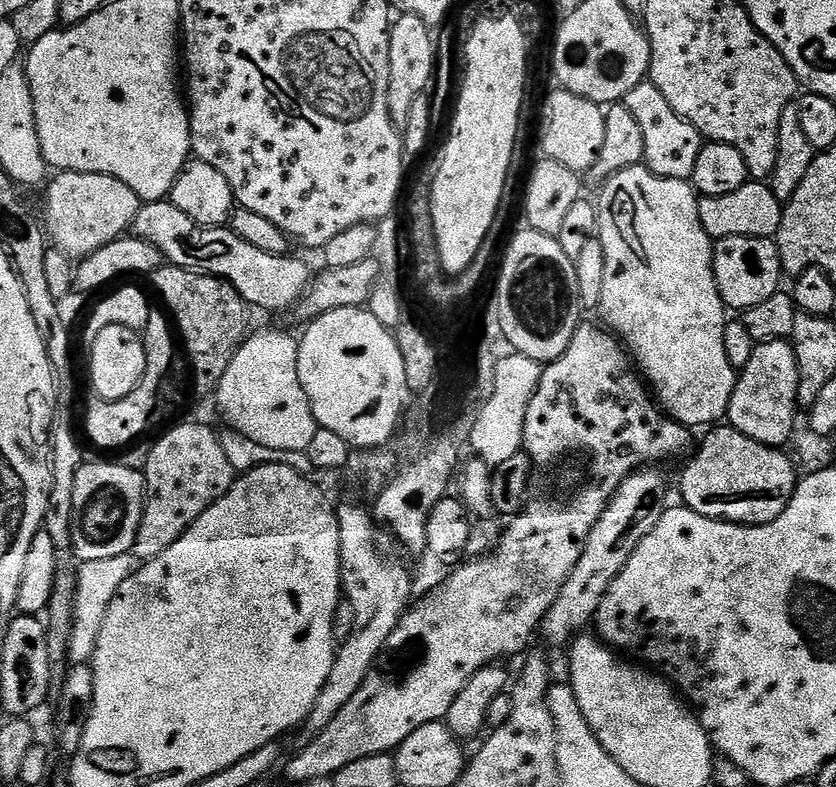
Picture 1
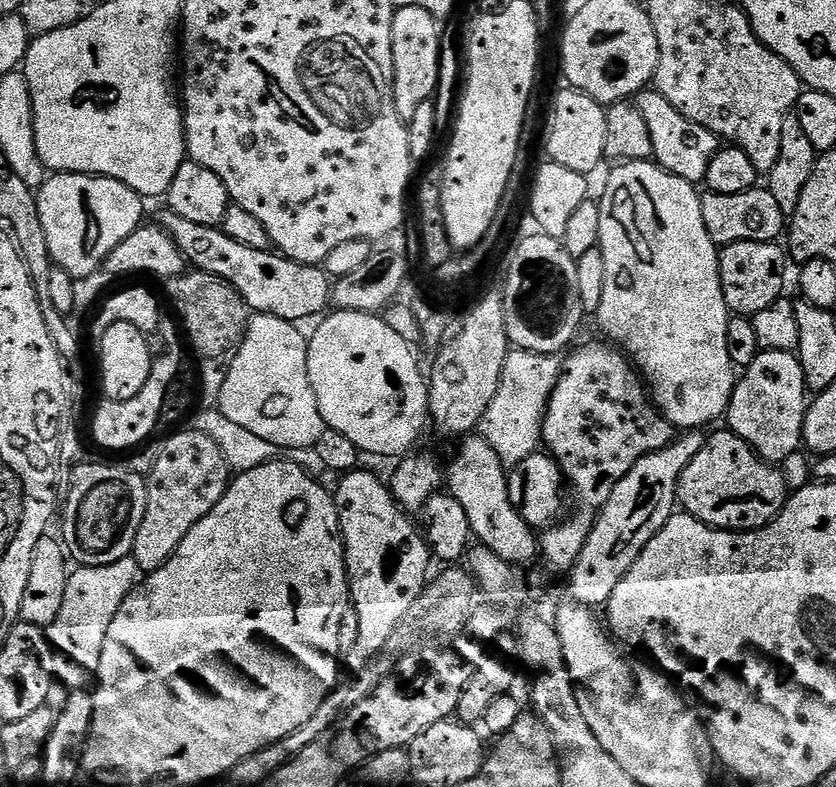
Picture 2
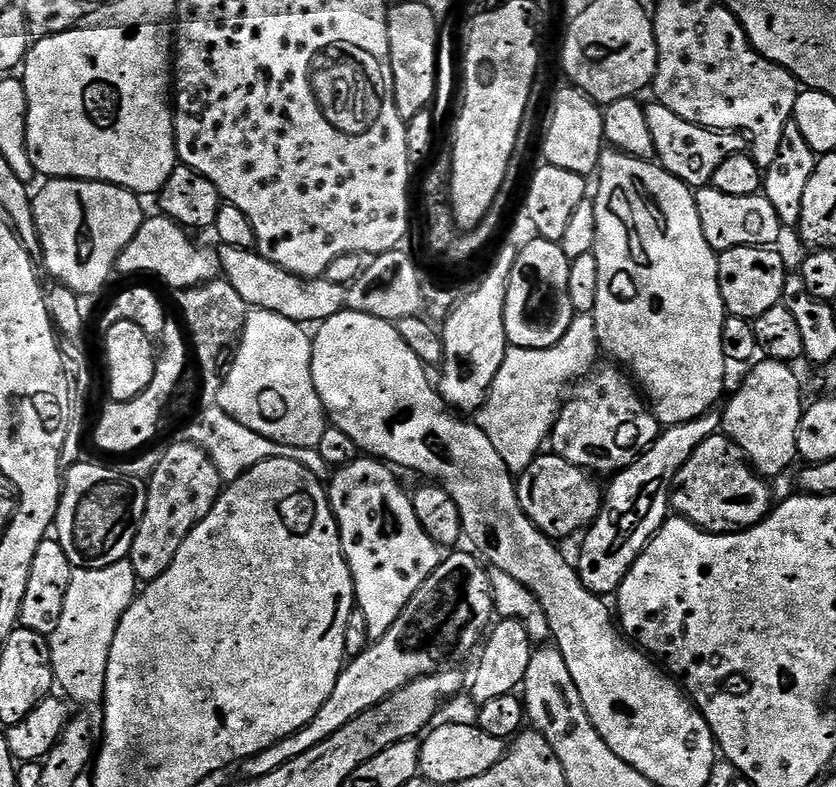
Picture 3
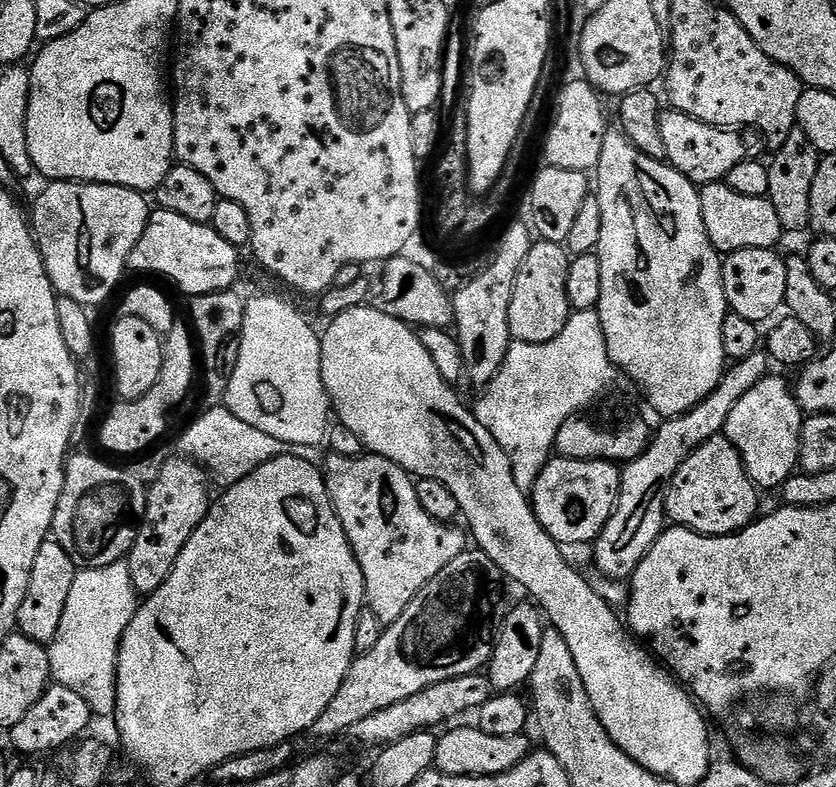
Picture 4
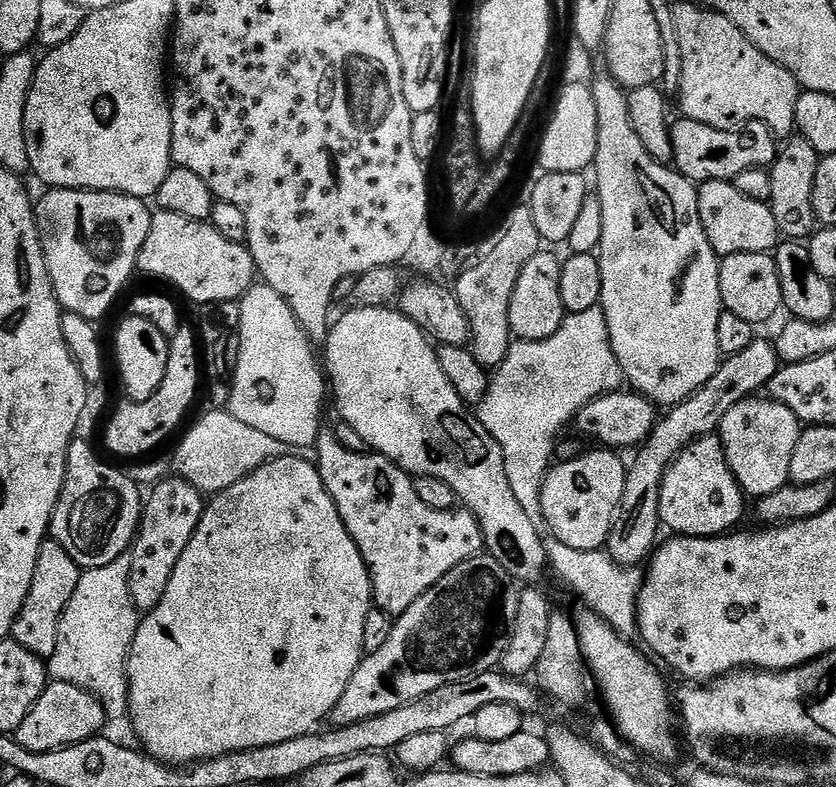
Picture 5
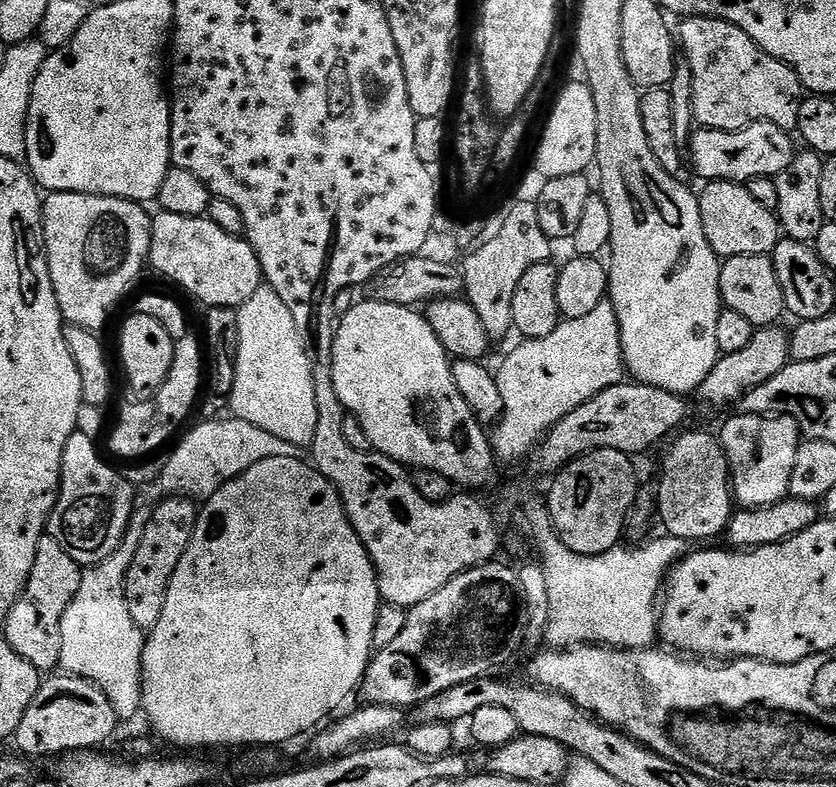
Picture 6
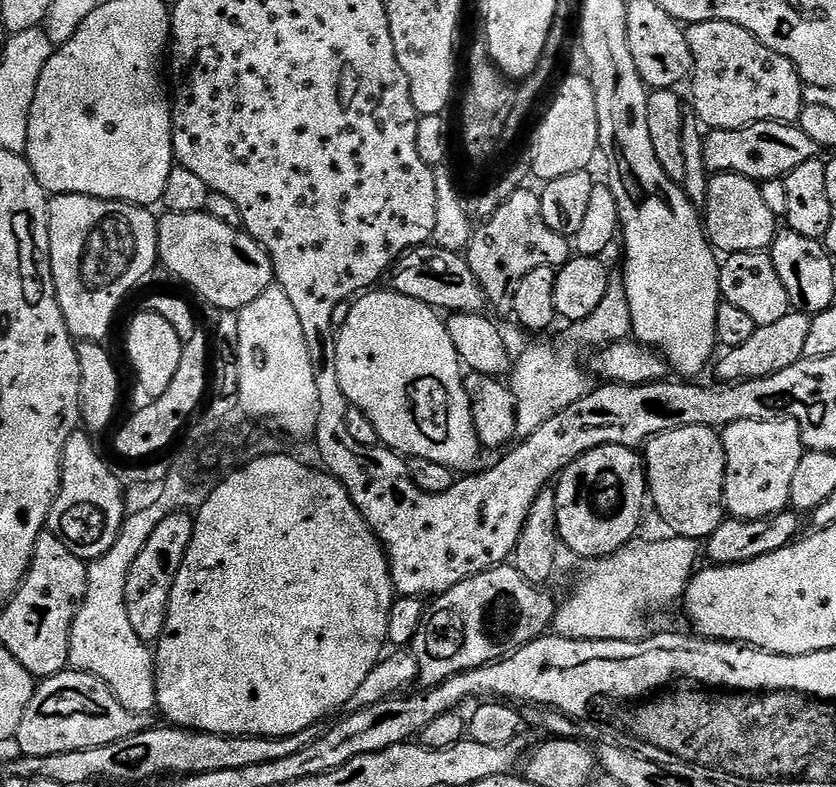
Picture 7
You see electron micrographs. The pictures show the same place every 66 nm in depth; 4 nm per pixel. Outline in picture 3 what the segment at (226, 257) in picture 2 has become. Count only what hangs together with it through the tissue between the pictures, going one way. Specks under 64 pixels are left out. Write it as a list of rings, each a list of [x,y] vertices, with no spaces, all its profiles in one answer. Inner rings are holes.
[[[221,247],[220,266],[223,279],[229,280],[253,309],[265,308],[282,314],[282,318],[295,320],[297,324],[311,325],[311,320],[323,322],[348,308],[348,289],[345,285],[325,278],[295,276],[290,270],[270,262],[252,248]]]

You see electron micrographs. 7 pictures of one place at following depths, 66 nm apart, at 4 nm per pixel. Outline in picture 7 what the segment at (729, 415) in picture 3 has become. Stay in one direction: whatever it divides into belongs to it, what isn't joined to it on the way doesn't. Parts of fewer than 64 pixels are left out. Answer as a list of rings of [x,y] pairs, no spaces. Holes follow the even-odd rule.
[[[787,418],[734,422],[722,429],[722,439],[726,450],[724,506],[727,515],[738,520],[761,520],[785,511],[790,504],[794,469],[806,451],[798,422]]]

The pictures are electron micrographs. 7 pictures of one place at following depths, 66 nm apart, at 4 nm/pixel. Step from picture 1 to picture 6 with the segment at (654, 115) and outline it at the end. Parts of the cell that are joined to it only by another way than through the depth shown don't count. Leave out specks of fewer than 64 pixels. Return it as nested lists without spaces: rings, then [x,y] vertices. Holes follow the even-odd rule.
[[[759,120],[753,124],[747,124],[744,128],[739,128],[733,132],[726,130],[714,130],[713,128],[697,127],[689,138],[687,159],[692,159],[692,168],[701,176],[701,181],[711,182],[714,180],[733,180],[735,184],[747,185],[749,180],[771,176],[775,178],[790,166],[790,162],[795,158],[798,151],[797,145],[792,145],[789,129],[774,126],[774,122]]]

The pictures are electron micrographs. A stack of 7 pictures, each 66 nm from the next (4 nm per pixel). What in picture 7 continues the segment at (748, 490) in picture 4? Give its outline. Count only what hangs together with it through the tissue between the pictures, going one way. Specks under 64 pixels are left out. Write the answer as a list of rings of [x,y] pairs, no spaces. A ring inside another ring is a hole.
[[[682,426],[666,434],[658,434],[642,448],[642,463],[648,477],[651,503],[656,503],[656,512],[664,519],[669,533],[707,541],[714,530],[726,518],[724,506],[724,479],[726,478],[726,450],[721,433],[706,426]]]

